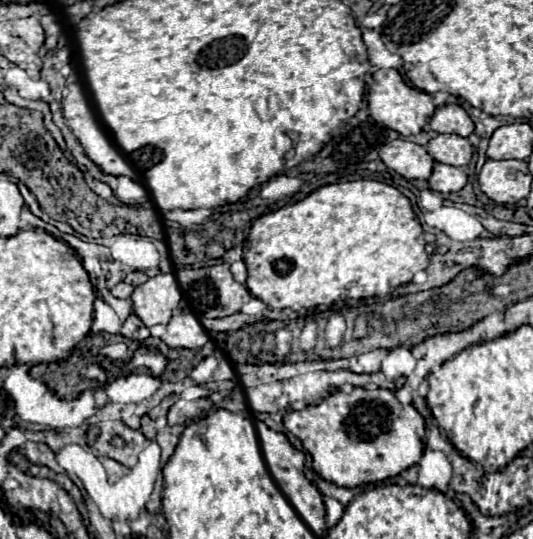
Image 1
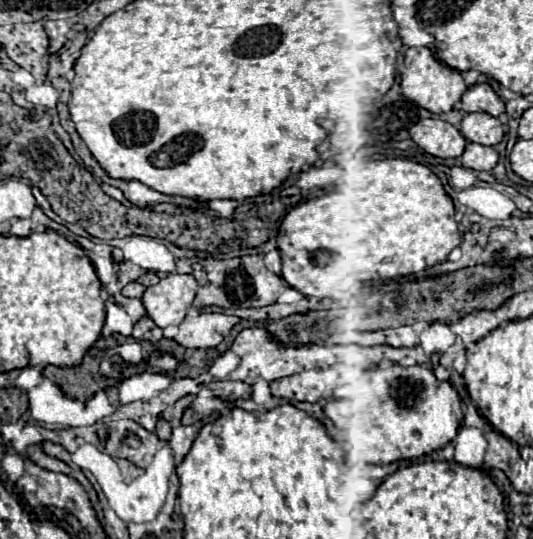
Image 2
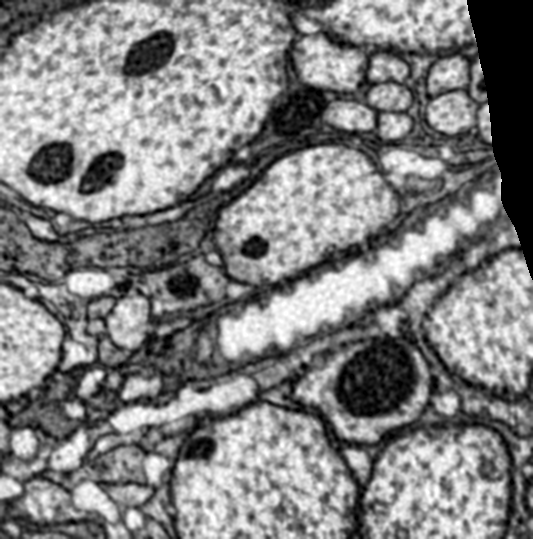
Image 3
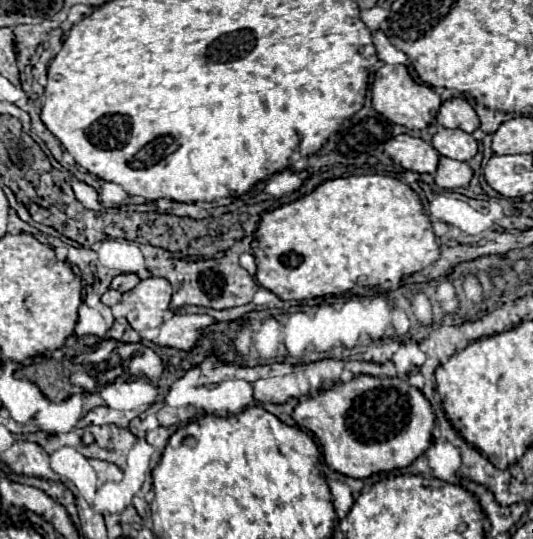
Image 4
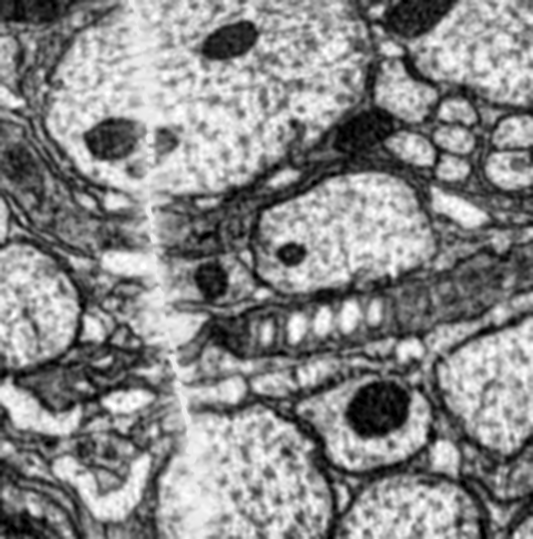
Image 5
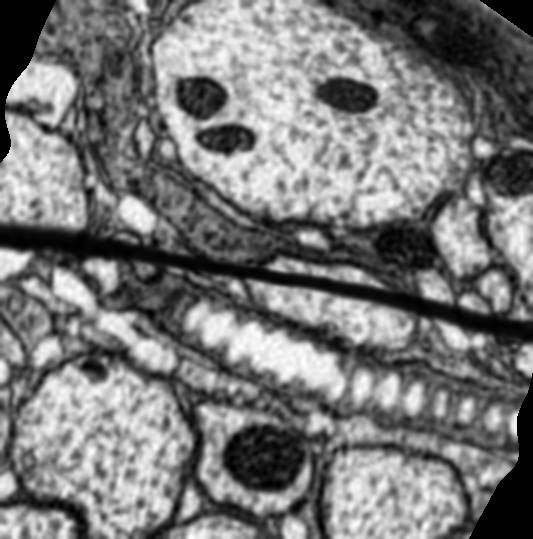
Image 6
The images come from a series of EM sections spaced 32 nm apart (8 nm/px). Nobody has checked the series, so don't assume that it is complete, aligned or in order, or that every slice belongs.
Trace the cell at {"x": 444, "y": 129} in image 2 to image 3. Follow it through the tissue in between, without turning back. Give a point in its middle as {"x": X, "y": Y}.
{"x": 351, "y": 116}

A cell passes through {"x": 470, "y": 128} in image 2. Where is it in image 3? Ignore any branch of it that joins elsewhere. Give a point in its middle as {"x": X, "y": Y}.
{"x": 389, "y": 97}

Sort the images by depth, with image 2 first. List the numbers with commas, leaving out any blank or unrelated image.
2, 1, 5, 4, 6, 3

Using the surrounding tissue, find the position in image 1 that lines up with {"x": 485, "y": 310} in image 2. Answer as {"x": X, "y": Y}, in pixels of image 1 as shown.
{"x": 450, "y": 335}

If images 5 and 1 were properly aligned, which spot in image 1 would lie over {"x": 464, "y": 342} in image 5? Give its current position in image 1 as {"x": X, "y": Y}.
{"x": 454, "y": 354}

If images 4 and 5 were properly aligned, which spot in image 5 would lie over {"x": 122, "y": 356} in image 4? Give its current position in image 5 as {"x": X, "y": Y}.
{"x": 123, "y": 362}

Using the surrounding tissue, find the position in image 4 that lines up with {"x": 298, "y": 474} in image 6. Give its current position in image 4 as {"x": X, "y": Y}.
{"x": 415, "y": 409}

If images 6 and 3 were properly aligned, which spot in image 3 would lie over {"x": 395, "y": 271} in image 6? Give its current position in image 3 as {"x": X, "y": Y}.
{"x": 309, "y": 134}

